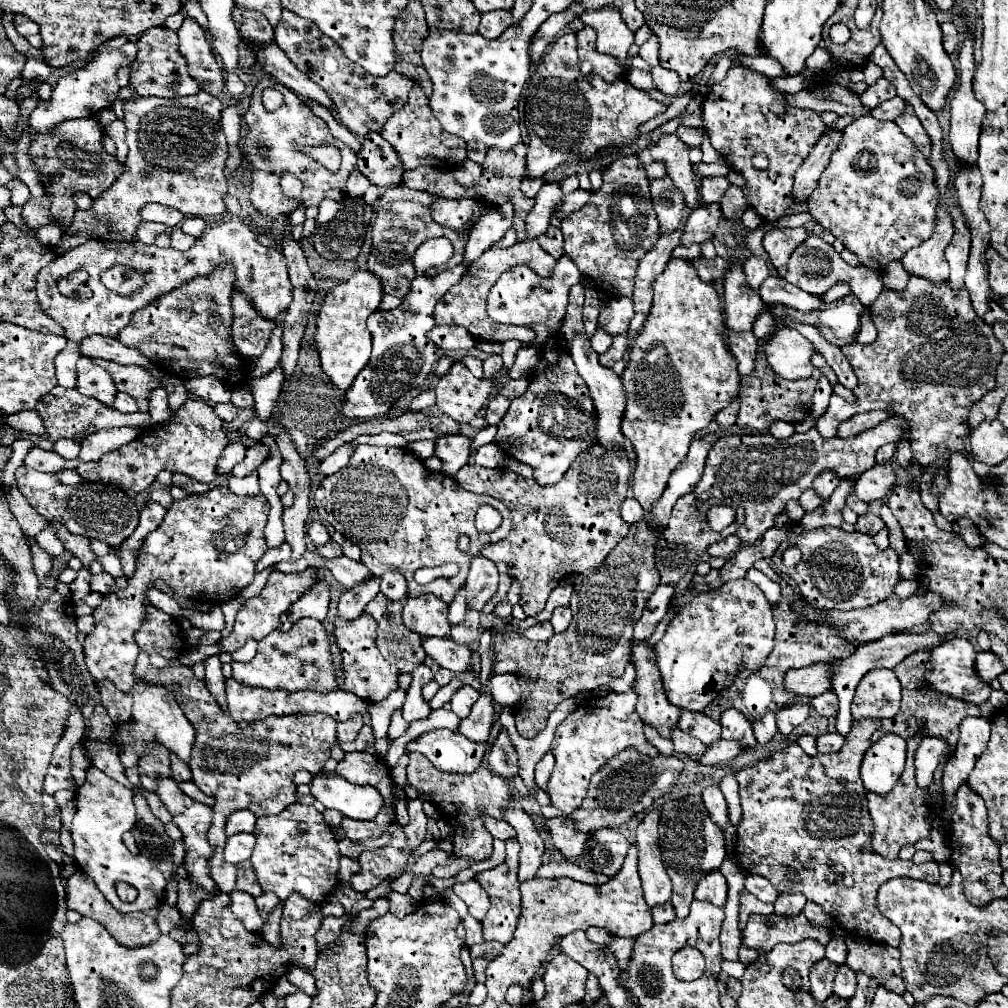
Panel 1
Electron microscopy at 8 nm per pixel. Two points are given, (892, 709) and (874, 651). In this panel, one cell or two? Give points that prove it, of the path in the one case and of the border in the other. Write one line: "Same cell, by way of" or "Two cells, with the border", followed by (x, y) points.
Two cells, with the border (853, 719), (851, 704), (856, 687), (860, 684), (862, 677), (877, 668), (893, 669)

